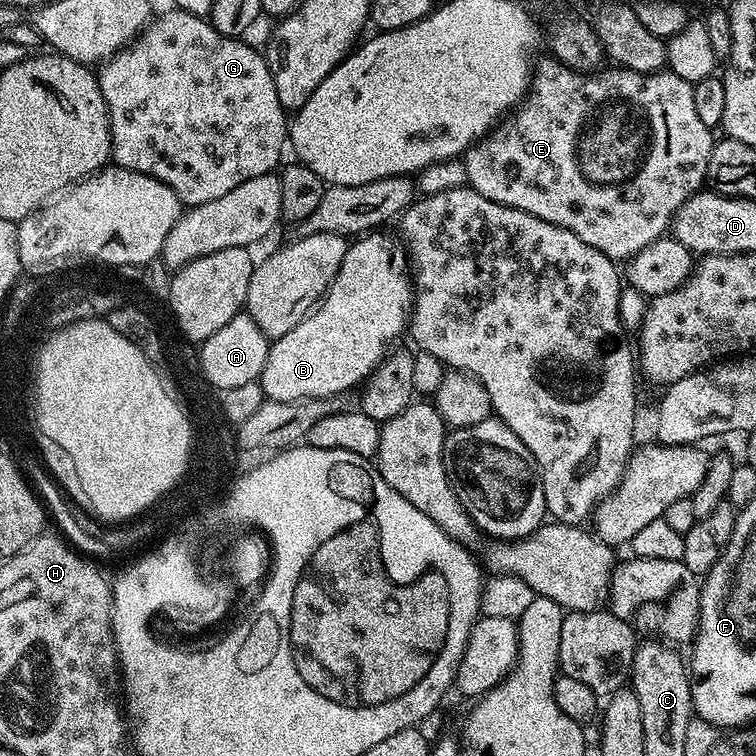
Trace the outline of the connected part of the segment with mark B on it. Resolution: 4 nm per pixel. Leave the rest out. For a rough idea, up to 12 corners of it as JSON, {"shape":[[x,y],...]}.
{"shape":[[397,237],[353,239],[324,299],[271,341],[267,399],[339,397],[405,335]]}

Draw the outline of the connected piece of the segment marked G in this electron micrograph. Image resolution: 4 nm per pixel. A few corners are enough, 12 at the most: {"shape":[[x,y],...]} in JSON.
{"shape":[[159,13],[103,61],[115,167],[181,205],[269,175],[259,51]]}

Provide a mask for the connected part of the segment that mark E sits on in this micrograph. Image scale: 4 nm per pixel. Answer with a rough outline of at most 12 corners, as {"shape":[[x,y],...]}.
{"shape":[[535,65],[482,198],[627,262],[705,187],[667,70]]}

